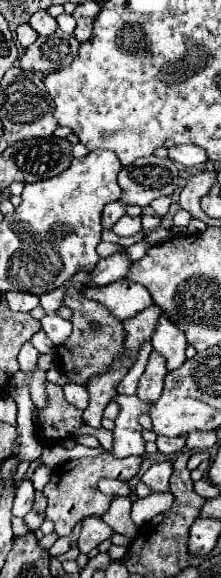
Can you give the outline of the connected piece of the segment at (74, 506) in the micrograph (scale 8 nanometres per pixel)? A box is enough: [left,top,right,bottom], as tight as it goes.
[43,454,143,536]

